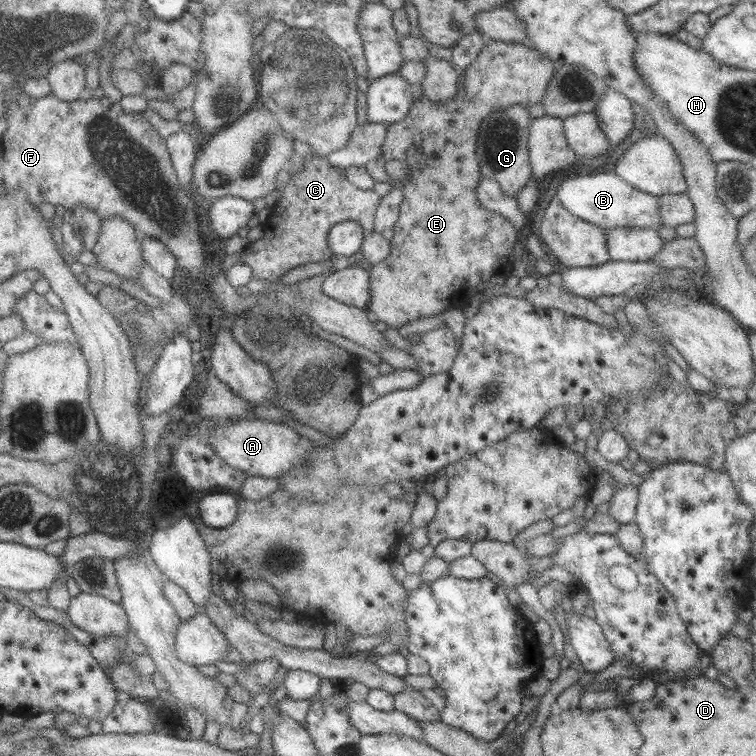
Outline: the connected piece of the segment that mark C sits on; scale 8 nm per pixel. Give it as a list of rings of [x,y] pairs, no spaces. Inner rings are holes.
[[[321,156],[304,158],[304,164],[298,169],[285,173],[278,189],[279,198],[270,208],[265,221],[272,230],[263,232],[260,239],[248,244],[238,261],[251,268],[251,278],[277,282],[286,270],[295,266],[332,259],[327,235],[337,222],[358,222],[365,233],[374,230],[374,212],[379,206],[380,196],[372,189],[363,190],[353,186],[345,178],[344,169],[331,166]]]

